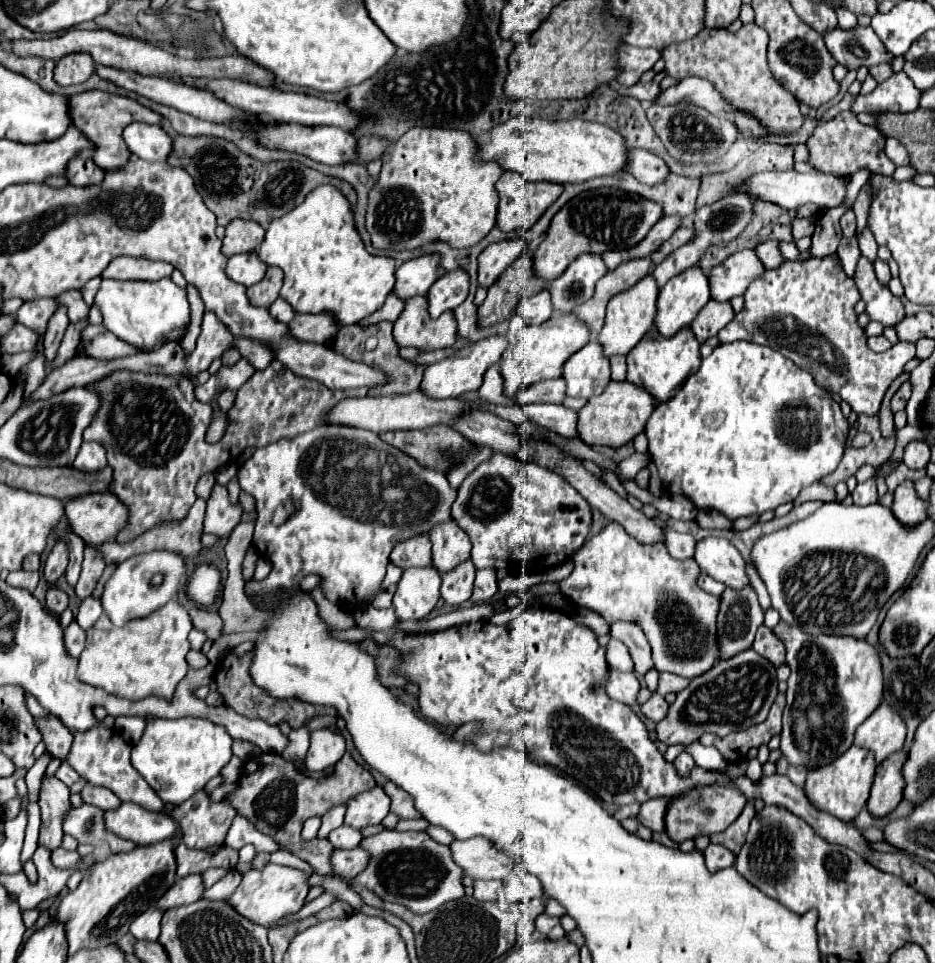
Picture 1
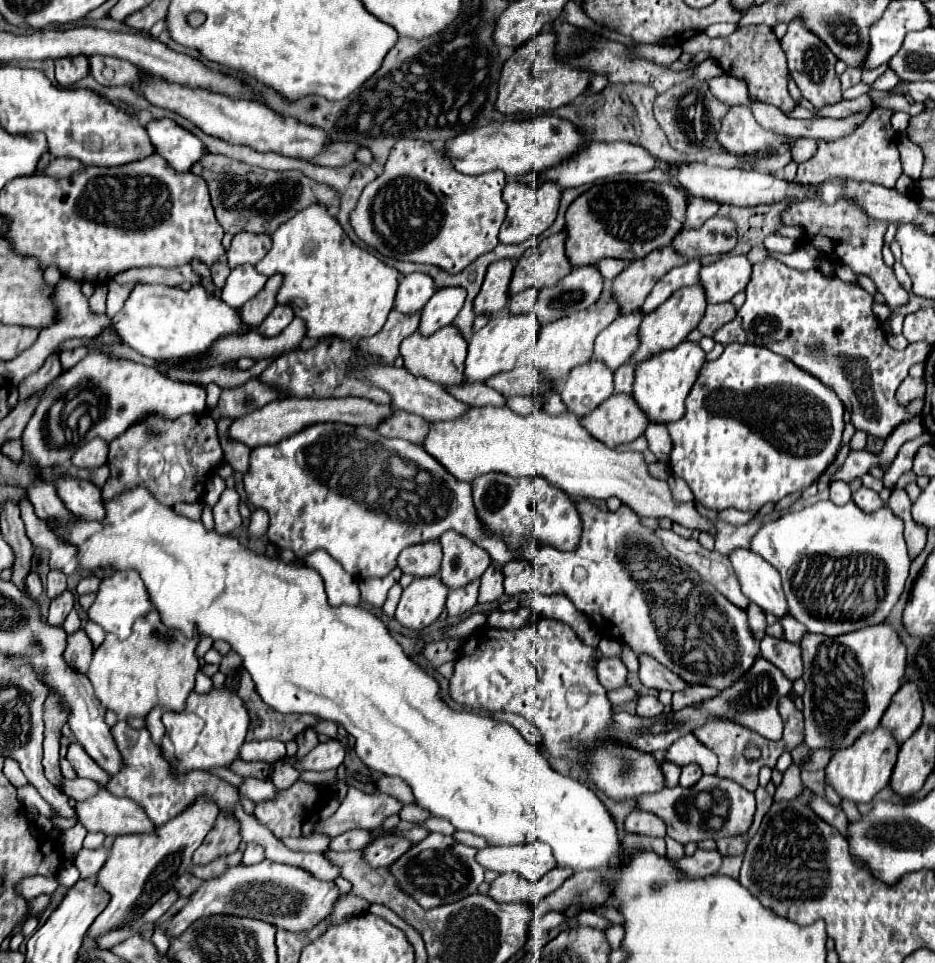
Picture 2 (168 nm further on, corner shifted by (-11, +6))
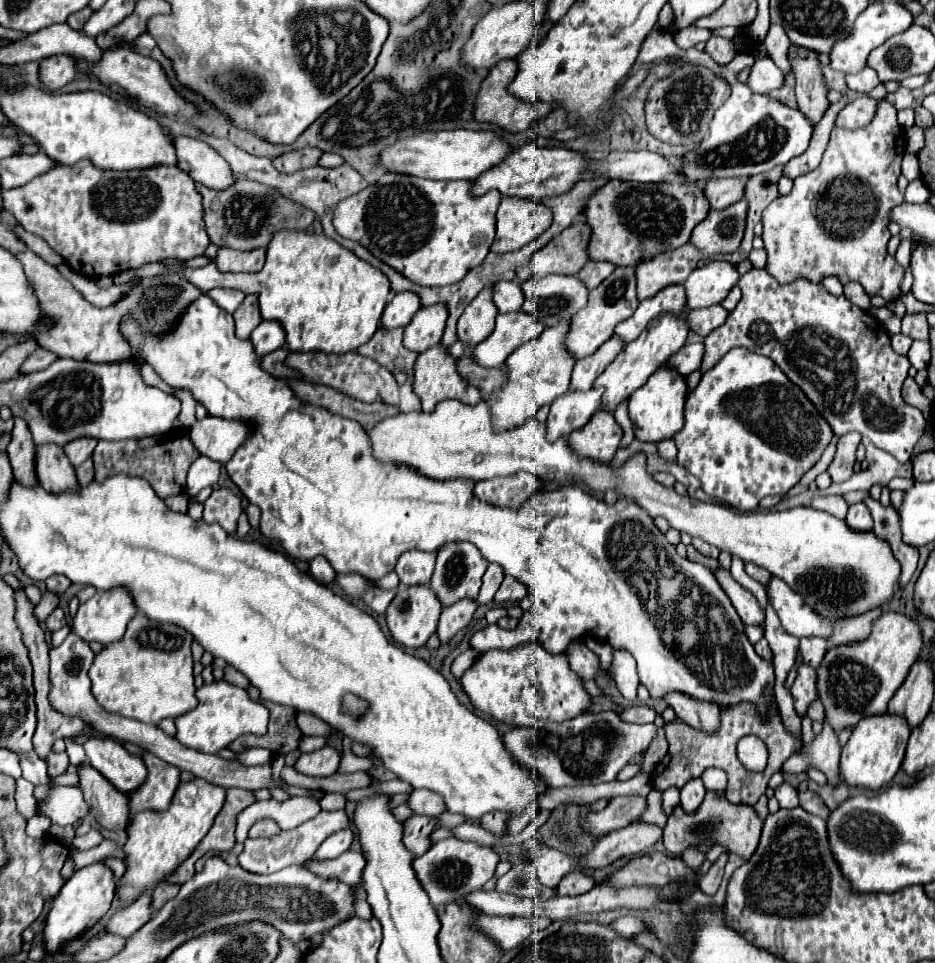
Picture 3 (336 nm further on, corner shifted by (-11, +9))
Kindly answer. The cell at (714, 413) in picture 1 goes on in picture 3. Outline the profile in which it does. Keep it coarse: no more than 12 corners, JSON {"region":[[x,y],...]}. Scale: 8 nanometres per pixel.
{"region":[[733,347],[689,393],[677,463],[737,511],[783,495],[833,431]]}

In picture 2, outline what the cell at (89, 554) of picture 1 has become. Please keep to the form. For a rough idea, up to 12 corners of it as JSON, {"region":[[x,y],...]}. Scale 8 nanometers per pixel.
{"region":[[87,576],[79,582],[77,594],[97,592],[99,578]]}

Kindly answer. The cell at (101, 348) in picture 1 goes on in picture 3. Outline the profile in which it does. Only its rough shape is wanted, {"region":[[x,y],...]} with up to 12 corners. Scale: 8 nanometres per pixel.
{"region":[[37,349],[23,363],[21,373],[47,369],[59,357],[47,349]]}

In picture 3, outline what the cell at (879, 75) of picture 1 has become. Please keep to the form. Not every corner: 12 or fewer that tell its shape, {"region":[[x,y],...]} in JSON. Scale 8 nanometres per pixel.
{"region":[[875,69],[847,75],[849,89],[869,93],[879,85]]}

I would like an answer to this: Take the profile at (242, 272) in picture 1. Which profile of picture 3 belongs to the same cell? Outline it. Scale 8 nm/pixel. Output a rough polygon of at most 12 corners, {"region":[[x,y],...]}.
{"region":[[211,289],[207,295],[233,313],[245,299],[237,289]]}

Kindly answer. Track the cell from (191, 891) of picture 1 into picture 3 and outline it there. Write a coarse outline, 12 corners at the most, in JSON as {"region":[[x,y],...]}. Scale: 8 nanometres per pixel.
{"region":[[151,895],[117,911],[105,927],[129,937],[151,919]]}

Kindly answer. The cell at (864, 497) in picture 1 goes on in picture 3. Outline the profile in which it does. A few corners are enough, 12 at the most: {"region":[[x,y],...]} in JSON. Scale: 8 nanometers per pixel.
{"region":[[863,501],[849,507],[851,529],[873,529],[871,511]]}

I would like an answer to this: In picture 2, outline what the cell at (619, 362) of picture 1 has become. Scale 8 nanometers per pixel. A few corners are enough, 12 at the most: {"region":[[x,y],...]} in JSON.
{"region":[[623,364],[615,372],[615,394],[631,394],[633,370]]}

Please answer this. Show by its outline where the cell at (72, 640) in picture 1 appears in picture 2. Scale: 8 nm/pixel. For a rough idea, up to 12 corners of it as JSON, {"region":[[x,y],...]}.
{"region":[[83,630],[67,636],[65,662],[87,674],[93,642]]}

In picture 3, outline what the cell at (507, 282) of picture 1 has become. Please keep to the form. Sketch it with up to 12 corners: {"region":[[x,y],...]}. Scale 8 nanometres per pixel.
{"region":[[573,223],[517,269],[521,283],[577,275],[589,225]]}

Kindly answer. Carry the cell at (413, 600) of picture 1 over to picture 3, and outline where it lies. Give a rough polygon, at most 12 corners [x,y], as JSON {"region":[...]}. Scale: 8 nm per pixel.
{"region":[[429,585],[401,587],[387,625],[401,645],[421,647],[441,609]]}

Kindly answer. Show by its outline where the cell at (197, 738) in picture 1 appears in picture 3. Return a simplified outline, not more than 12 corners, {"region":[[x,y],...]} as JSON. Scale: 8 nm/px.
{"region":[[227,681],[197,689],[175,739],[215,755],[263,735],[267,707]]}

